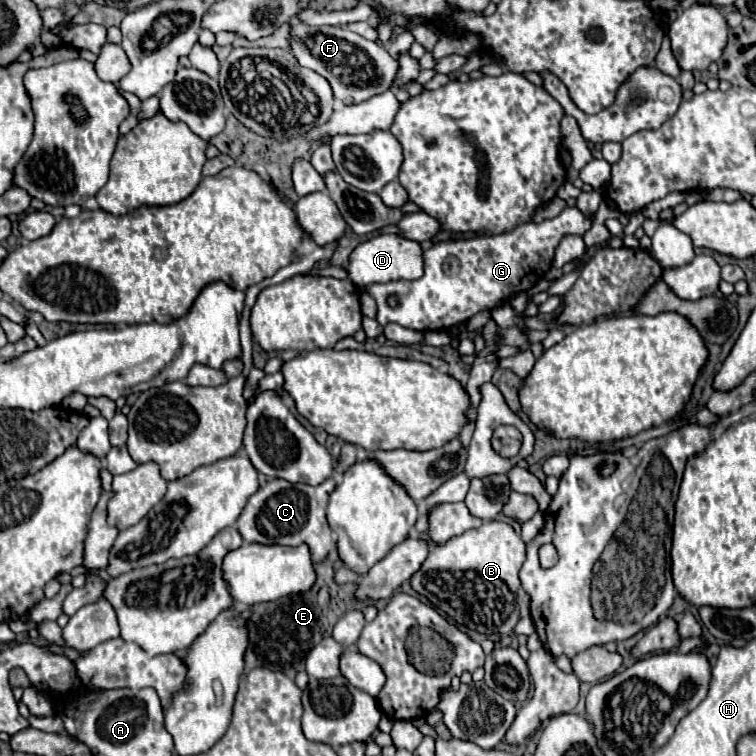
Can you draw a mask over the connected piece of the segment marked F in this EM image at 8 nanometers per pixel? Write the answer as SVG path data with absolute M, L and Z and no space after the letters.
M293 21L289 23L289 47L299 65L309 67L315 73L323 75L329 81L333 95L341 99L345 105L361 103L371 95L387 91L399 67L383 45L369 41L343 27L331 27L331 25L311 27L307 23Z

